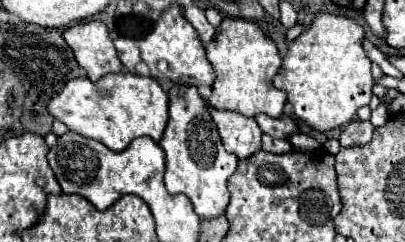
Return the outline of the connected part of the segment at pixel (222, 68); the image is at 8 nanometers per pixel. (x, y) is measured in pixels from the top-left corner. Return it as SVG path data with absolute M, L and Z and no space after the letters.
M225 16L219 28L215 28L213 38L215 40L211 40L205 48L207 60L217 72L209 104L213 108L233 110L249 118L257 114L279 118L283 114L287 96L285 92L277 90L271 84L271 78L281 68L281 56L275 42L259 28L257 22L251 22L245 18L229 18L229 16Z

